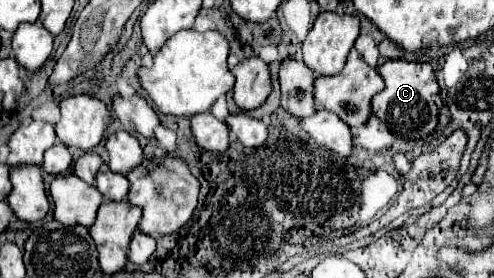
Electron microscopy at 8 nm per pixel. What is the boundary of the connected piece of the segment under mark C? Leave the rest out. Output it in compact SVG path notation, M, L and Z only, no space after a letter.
M387 60L379 66L379 74L385 82L385 88L371 98L371 110L389 128L389 132L405 140L421 140L433 134L439 116L439 108L433 102L433 94L439 94L439 86L431 64Z

